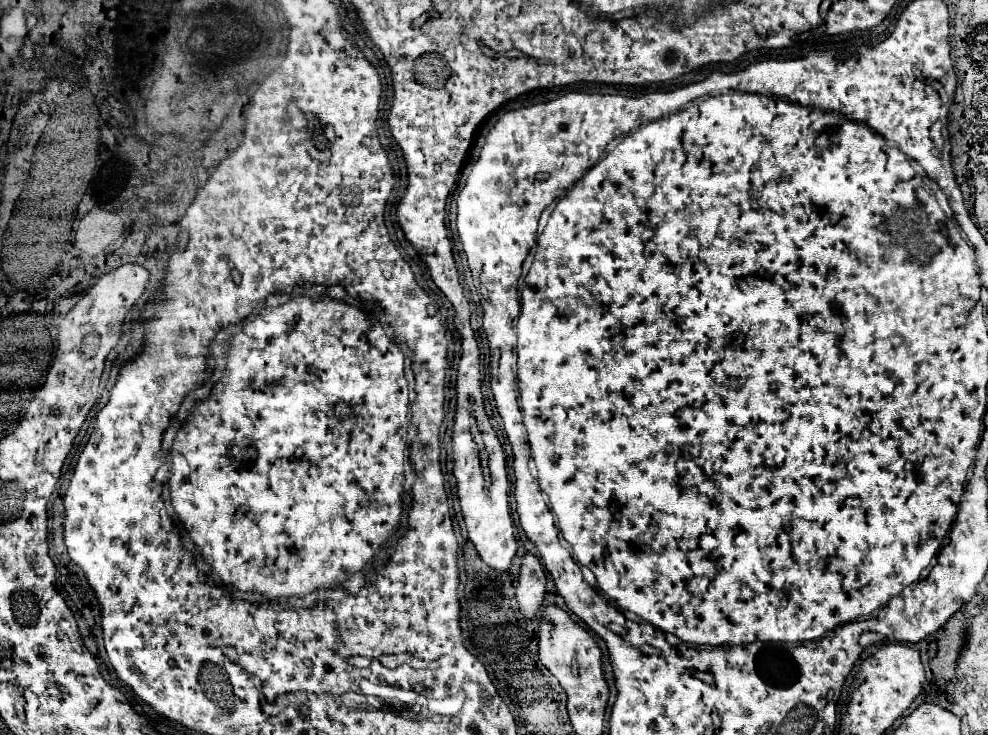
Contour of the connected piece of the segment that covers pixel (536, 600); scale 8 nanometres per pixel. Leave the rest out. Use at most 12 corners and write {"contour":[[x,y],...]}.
{"contour":[[521,558],[515,598],[527,618],[545,604],[547,578],[541,560]]}

